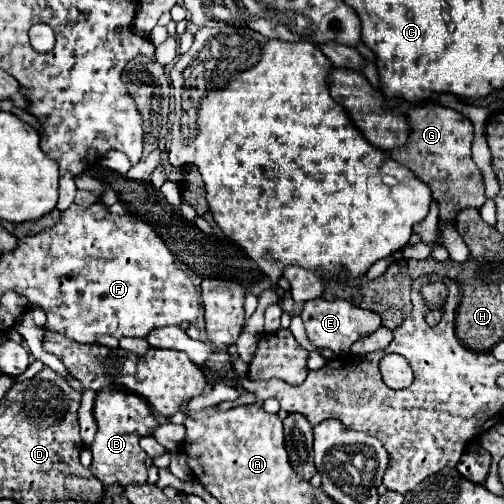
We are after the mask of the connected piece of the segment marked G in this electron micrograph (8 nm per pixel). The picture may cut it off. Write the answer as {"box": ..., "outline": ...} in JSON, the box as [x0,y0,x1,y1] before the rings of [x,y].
{"box":[390,102,486,222],"outline":[[[422,102],[418,108],[410,108],[406,116],[410,124],[410,146],[390,150],[390,156],[396,162],[408,166],[422,182],[432,188],[432,198],[440,206],[440,220],[454,222],[458,210],[480,208],[486,202],[486,196],[482,174],[470,156],[474,138],[472,122],[460,112],[438,102]]]}

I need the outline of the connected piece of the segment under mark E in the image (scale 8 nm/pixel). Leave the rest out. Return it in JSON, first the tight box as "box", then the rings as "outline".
{"box":[300,300,382,354],"outline":[[[316,300],[314,304],[304,304],[304,310],[300,312],[300,316],[304,320],[304,328],[310,342],[318,348],[328,348],[334,354],[348,354],[350,346],[356,340],[374,334],[382,326],[382,318],[376,312],[358,308],[346,300],[332,300],[332,302]]]}

